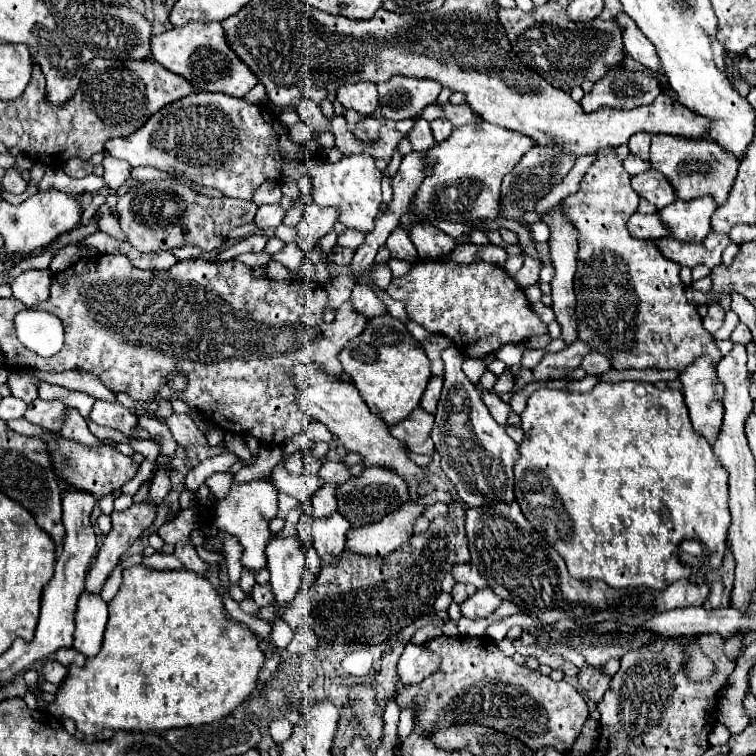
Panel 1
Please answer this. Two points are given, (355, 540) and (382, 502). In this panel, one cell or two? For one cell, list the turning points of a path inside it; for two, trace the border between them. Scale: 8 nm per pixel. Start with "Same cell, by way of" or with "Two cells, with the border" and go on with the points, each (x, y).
Two cells, with the border (351, 528), (365, 527), (370, 525), (370, 523), (378, 522), (386, 515), (397, 511), (404, 503), (413, 498)

